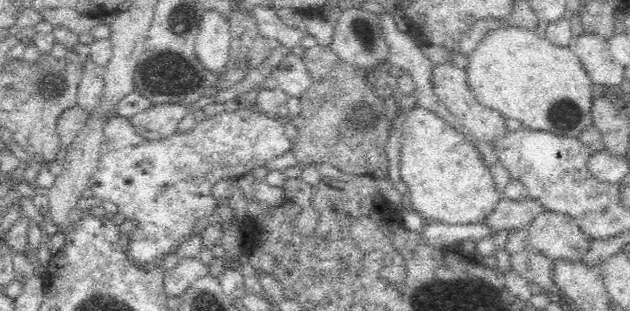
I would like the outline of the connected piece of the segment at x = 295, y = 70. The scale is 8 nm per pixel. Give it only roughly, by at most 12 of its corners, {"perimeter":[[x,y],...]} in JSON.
{"perimeter":[[288,54],[275,69],[277,85],[299,98],[311,87],[310,65]]}

